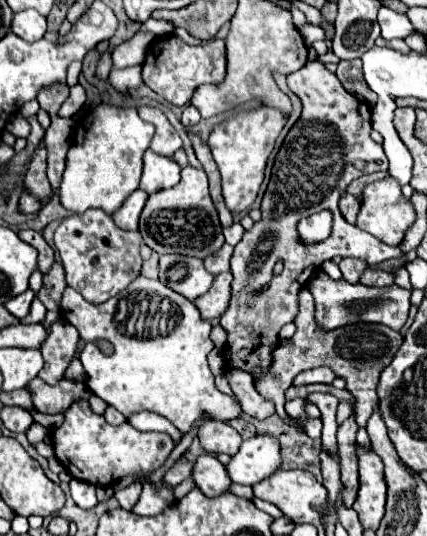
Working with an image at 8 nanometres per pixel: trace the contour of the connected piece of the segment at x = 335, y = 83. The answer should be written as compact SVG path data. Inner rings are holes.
M308 62L298 72L288 74L288 88L300 98L302 114L274 158L272 178L260 206L262 218L254 222L234 246L230 260L234 274L232 300L220 318L220 324L228 330L224 348L228 368L246 370L250 374L254 366L266 368L270 364L270 354L278 346L280 328L296 316L298 290L326 260L348 256L364 260L368 266L376 266L384 260L402 256L398 248L388 246L350 224L338 208L338 200L352 180L388 168L382 144L370 138L370 106L346 92L336 74L328 72L320 62ZM320 210L334 212L332 234L322 242L306 244L300 240L298 222ZM278 260L282 262L282 272L276 274L274 266Z

